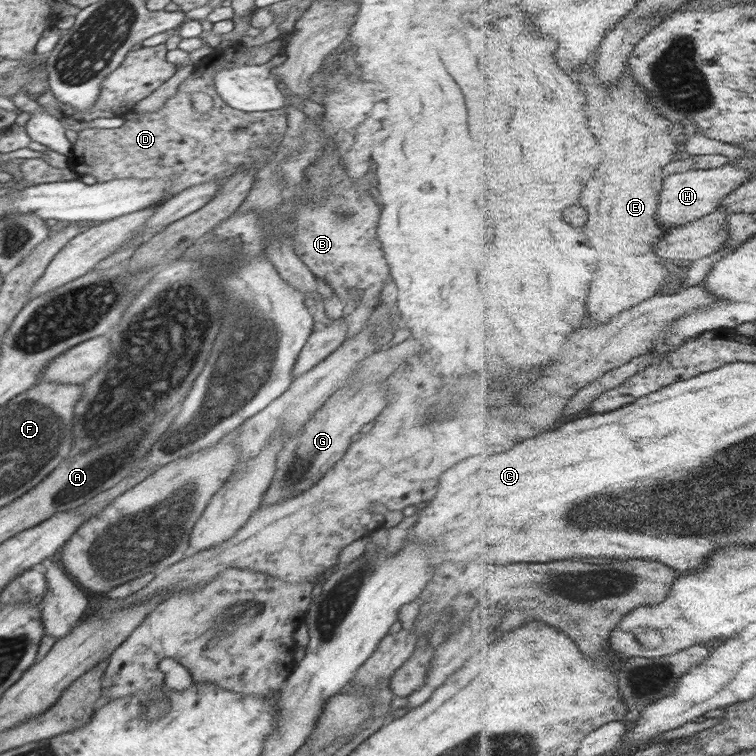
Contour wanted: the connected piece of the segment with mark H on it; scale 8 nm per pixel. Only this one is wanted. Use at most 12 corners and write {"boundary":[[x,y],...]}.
{"boundary":[[728,163],[666,177],[659,208],[665,227],[717,211],[750,180]]}

